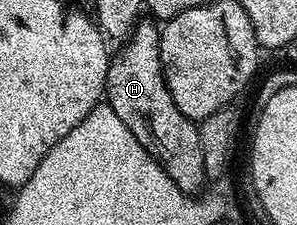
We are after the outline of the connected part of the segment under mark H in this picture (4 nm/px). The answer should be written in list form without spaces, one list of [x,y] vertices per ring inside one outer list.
[[[139,20],[129,37],[121,42],[119,49],[122,50],[110,58],[104,101],[112,107],[112,111],[116,111],[116,115],[120,115],[124,127],[128,127],[128,131],[132,131],[132,135],[136,135],[143,147],[158,160],[159,167],[166,172],[168,179],[172,179],[172,183],[176,183],[176,187],[185,193],[194,195],[208,181],[199,126],[188,120],[180,107],[176,107],[172,91],[168,91],[160,59],[161,38],[159,26],[153,20]]]

